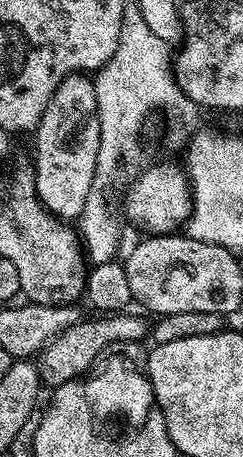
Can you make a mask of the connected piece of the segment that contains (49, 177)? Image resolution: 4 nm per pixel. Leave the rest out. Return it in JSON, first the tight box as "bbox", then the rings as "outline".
{"bbox":[34,74,99,221],"outline":[[[87,74],[68,75],[58,85],[46,113],[42,113],[40,123],[34,132],[36,138],[36,195],[42,201],[44,208],[57,220],[76,221],[83,212],[86,197],[94,185],[95,162],[98,160],[99,123],[98,106],[95,100],[95,85]]]}

